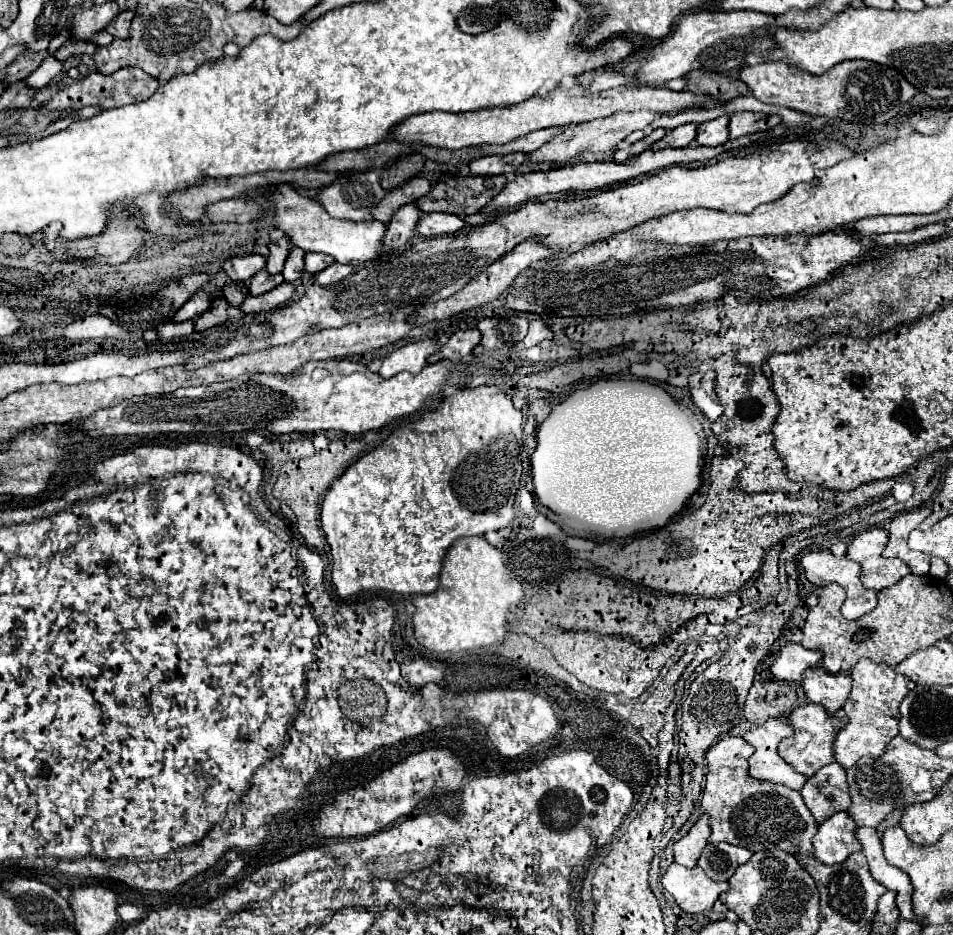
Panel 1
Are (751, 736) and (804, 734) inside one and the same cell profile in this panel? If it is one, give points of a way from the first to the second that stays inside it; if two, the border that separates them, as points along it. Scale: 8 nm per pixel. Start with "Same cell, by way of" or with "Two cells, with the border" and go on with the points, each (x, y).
Two cells, with the border (789, 721), (792, 725), (792, 735), (779, 745), (778, 752), (789, 765), (792, 765), (799, 773), (803, 773), (808, 778)

